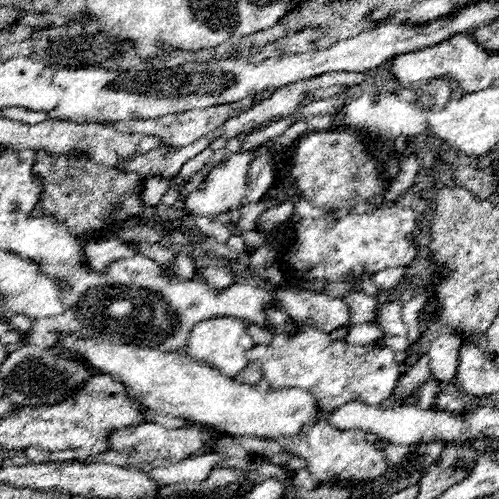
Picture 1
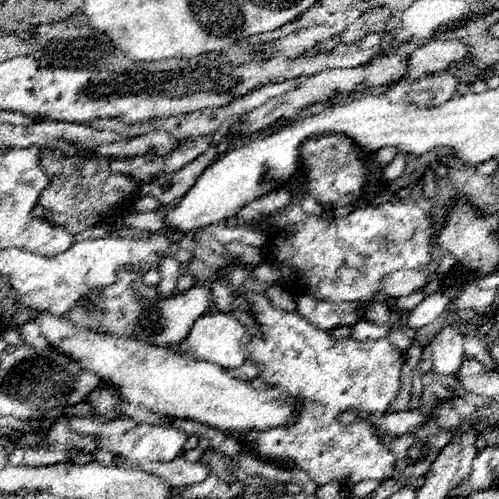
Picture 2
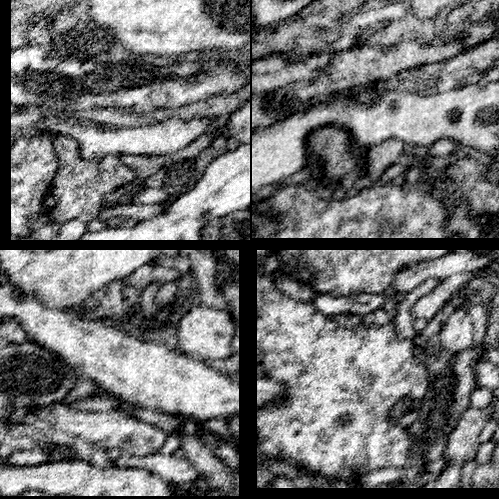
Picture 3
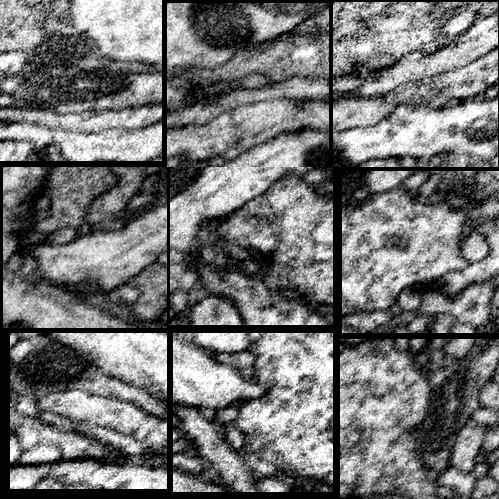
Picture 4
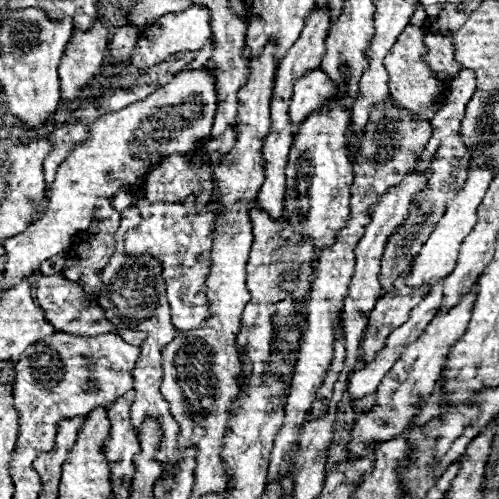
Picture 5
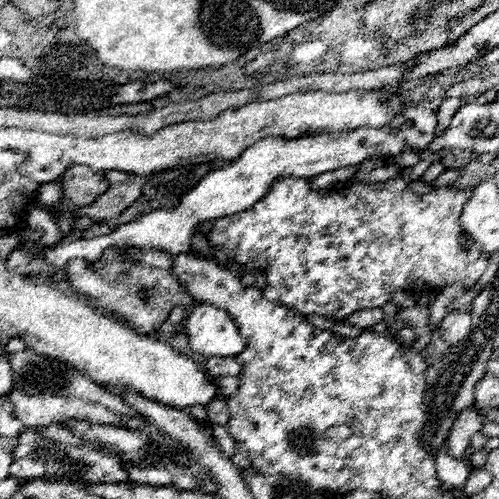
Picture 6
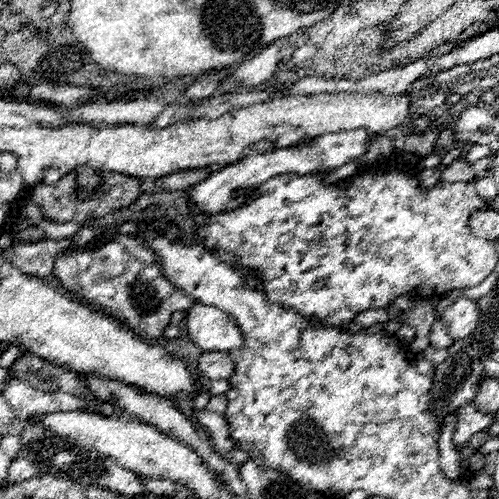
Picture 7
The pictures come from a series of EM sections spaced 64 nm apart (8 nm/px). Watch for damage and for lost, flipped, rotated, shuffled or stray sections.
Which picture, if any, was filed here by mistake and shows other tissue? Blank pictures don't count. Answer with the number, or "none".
5

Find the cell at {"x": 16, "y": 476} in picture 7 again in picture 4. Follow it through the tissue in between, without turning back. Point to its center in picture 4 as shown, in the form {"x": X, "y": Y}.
{"x": 37, "y": 455}

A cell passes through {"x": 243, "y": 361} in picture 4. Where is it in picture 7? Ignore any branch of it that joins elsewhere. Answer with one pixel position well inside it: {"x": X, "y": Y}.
{"x": 215, "y": 366}

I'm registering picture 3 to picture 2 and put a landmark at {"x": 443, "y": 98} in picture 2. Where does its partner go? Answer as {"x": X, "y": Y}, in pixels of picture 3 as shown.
{"x": 445, "y": 86}

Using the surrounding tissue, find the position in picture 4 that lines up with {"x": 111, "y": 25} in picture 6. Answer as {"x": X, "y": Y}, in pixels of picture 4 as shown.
{"x": 106, "y": 20}

